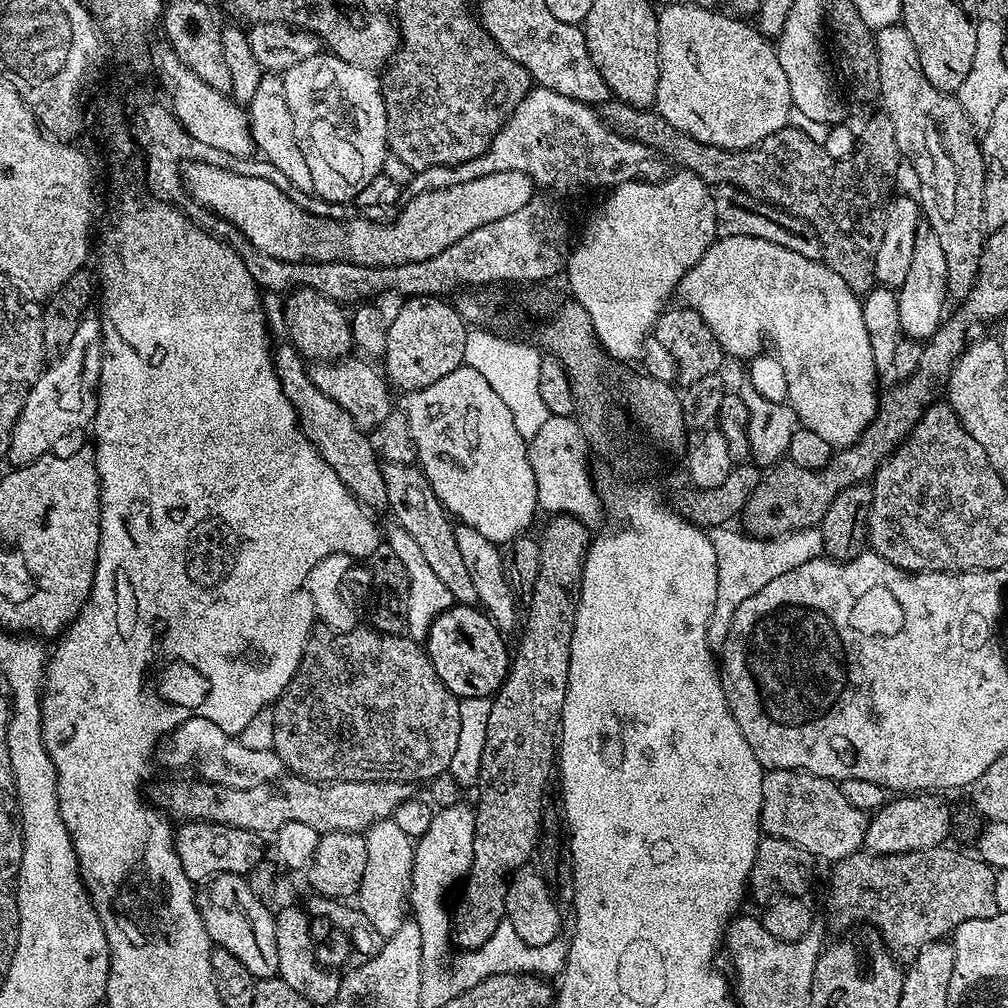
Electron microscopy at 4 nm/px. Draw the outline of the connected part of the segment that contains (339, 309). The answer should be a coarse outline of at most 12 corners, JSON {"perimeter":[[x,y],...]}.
{"perimeter":[[294,288],[284,302],[287,339],[308,362],[353,351],[345,305]]}

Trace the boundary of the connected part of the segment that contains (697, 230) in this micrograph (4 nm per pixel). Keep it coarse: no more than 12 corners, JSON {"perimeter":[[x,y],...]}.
{"perimeter":[[680,170],[618,184],[566,277],[600,347],[639,357],[717,239]]}

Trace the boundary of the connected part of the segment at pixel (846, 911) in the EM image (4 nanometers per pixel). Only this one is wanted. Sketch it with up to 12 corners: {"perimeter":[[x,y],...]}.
{"perimeter":[[956,848],[855,852],[832,868],[840,924],[897,961],[1000,915],[997,869]]}

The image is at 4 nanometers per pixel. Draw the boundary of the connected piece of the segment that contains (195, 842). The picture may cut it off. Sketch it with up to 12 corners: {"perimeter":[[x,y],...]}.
{"perimeter":[[190,820],[175,829],[194,882],[244,876],[265,859],[265,837]]}

